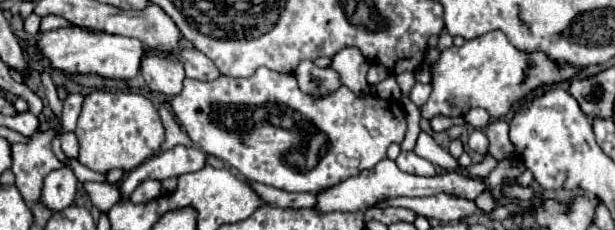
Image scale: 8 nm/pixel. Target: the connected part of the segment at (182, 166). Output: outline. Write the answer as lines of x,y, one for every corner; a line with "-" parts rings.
174,146
172,150
166,150
150,160
146,160
144,164
140,164
138,168
134,168
132,172
126,174
126,178
122,180
118,192
120,192
120,202
130,200
132,190
142,184
148,178
156,178
156,180
164,180
170,176
180,176
186,172
196,172
200,168
204,168
206,164
206,154
198,148
198,146

